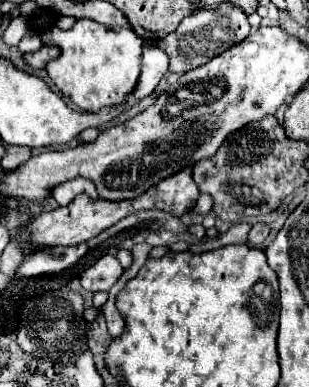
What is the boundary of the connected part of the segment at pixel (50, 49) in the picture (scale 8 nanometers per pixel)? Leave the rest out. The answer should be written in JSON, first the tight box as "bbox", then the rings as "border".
{"bbox":[23,45,59,69],"border":[[[43,45],[39,51],[23,55],[25,63],[31,65],[33,69],[43,69],[51,59],[55,59],[59,55],[59,49],[55,45]]]}

